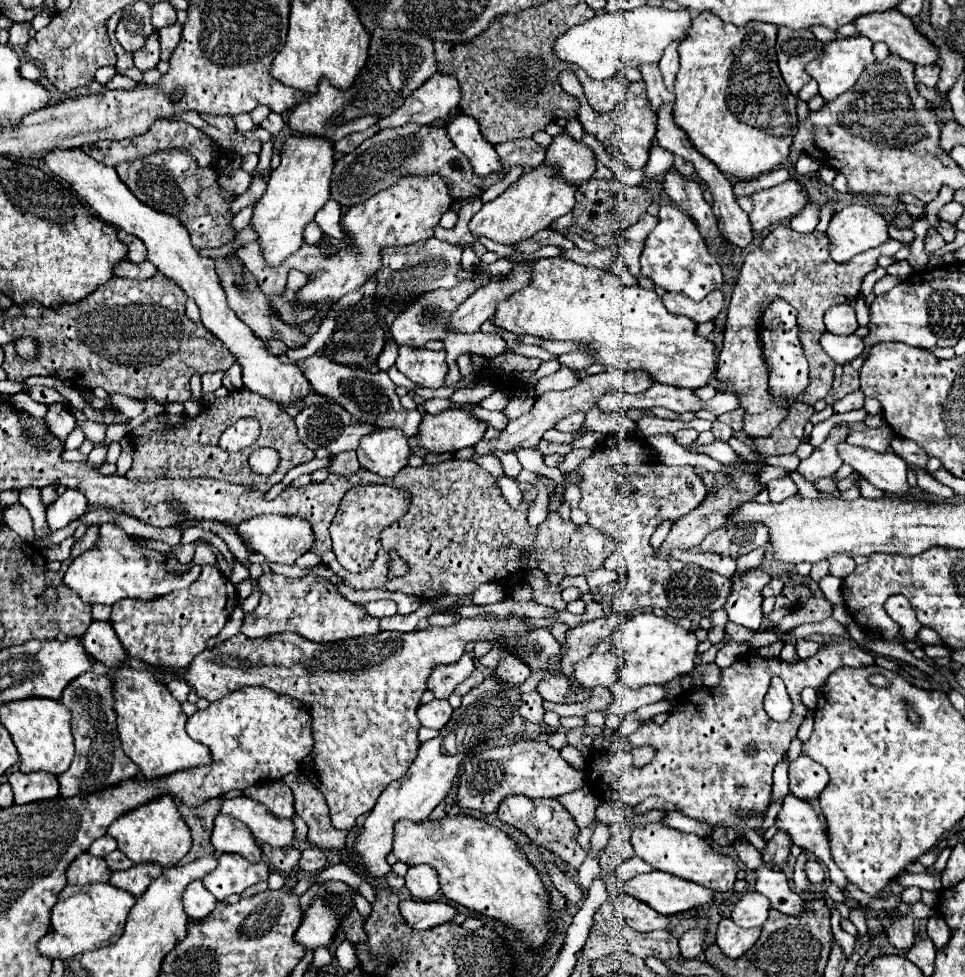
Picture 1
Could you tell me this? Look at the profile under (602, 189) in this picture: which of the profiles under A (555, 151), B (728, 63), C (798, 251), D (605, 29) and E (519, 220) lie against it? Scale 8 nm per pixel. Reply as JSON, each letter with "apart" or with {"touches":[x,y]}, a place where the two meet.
{"A":{"touches":[584,181]},"B":"apart","C":"apart","D":"apart","E":{"touches":[568,211]}}

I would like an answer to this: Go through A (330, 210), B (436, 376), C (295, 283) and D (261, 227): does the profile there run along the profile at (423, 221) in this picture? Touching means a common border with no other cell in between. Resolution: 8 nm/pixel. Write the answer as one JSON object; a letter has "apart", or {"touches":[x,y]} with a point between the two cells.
{"A":{"touches":[342,227]},"B":"apart","C":{"touches":[307,282]},"D":{"touches":[293,252]}}

